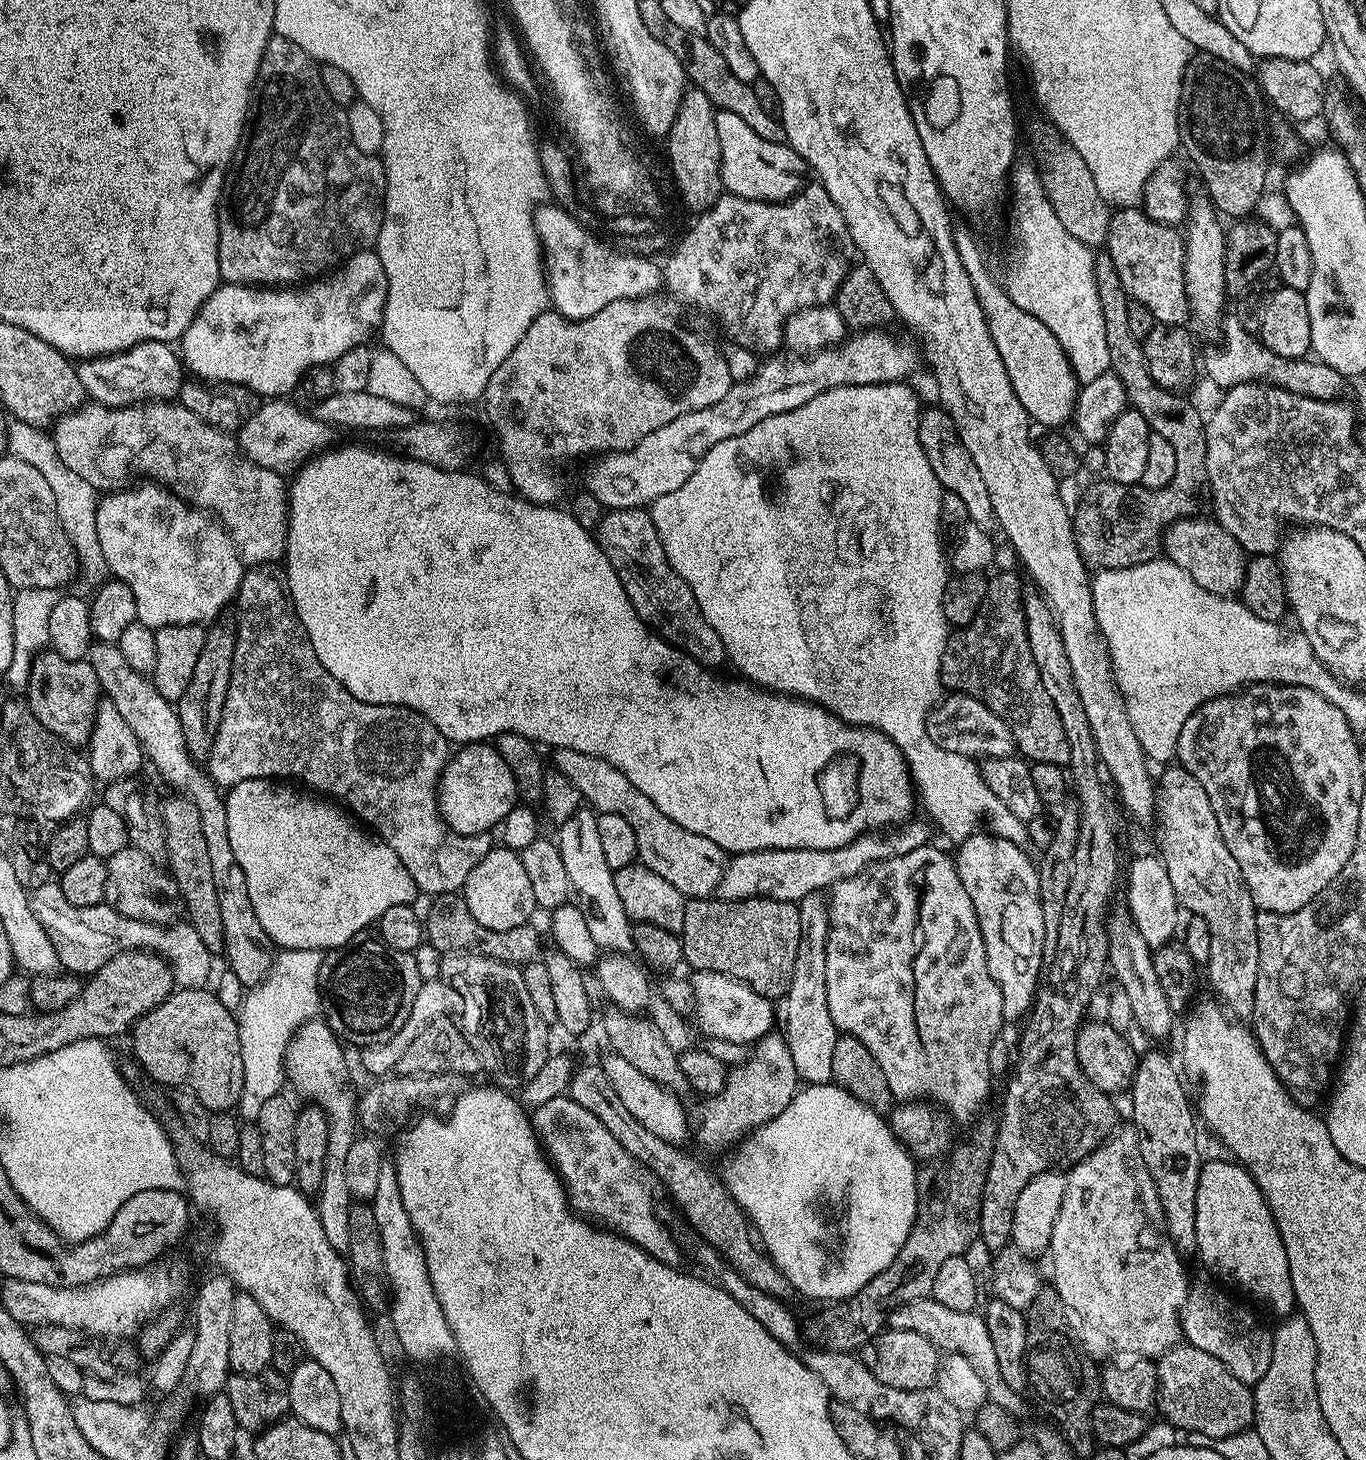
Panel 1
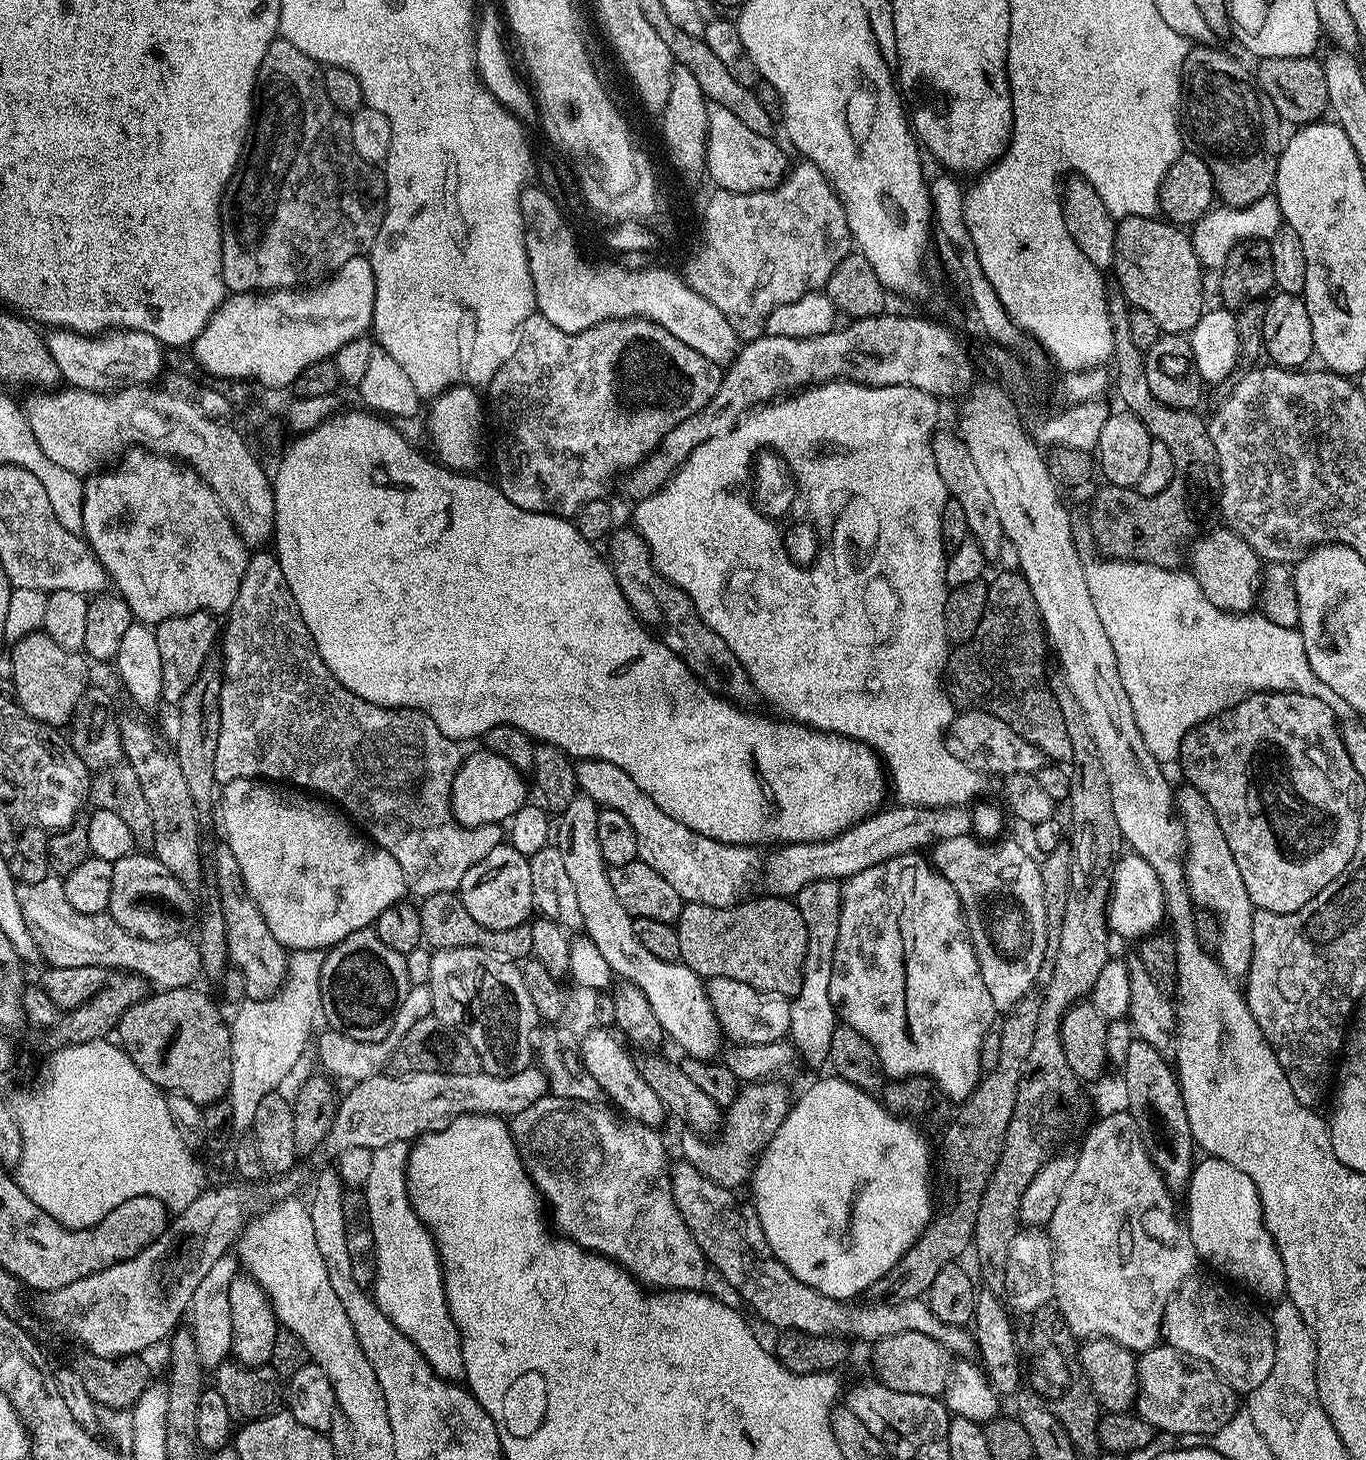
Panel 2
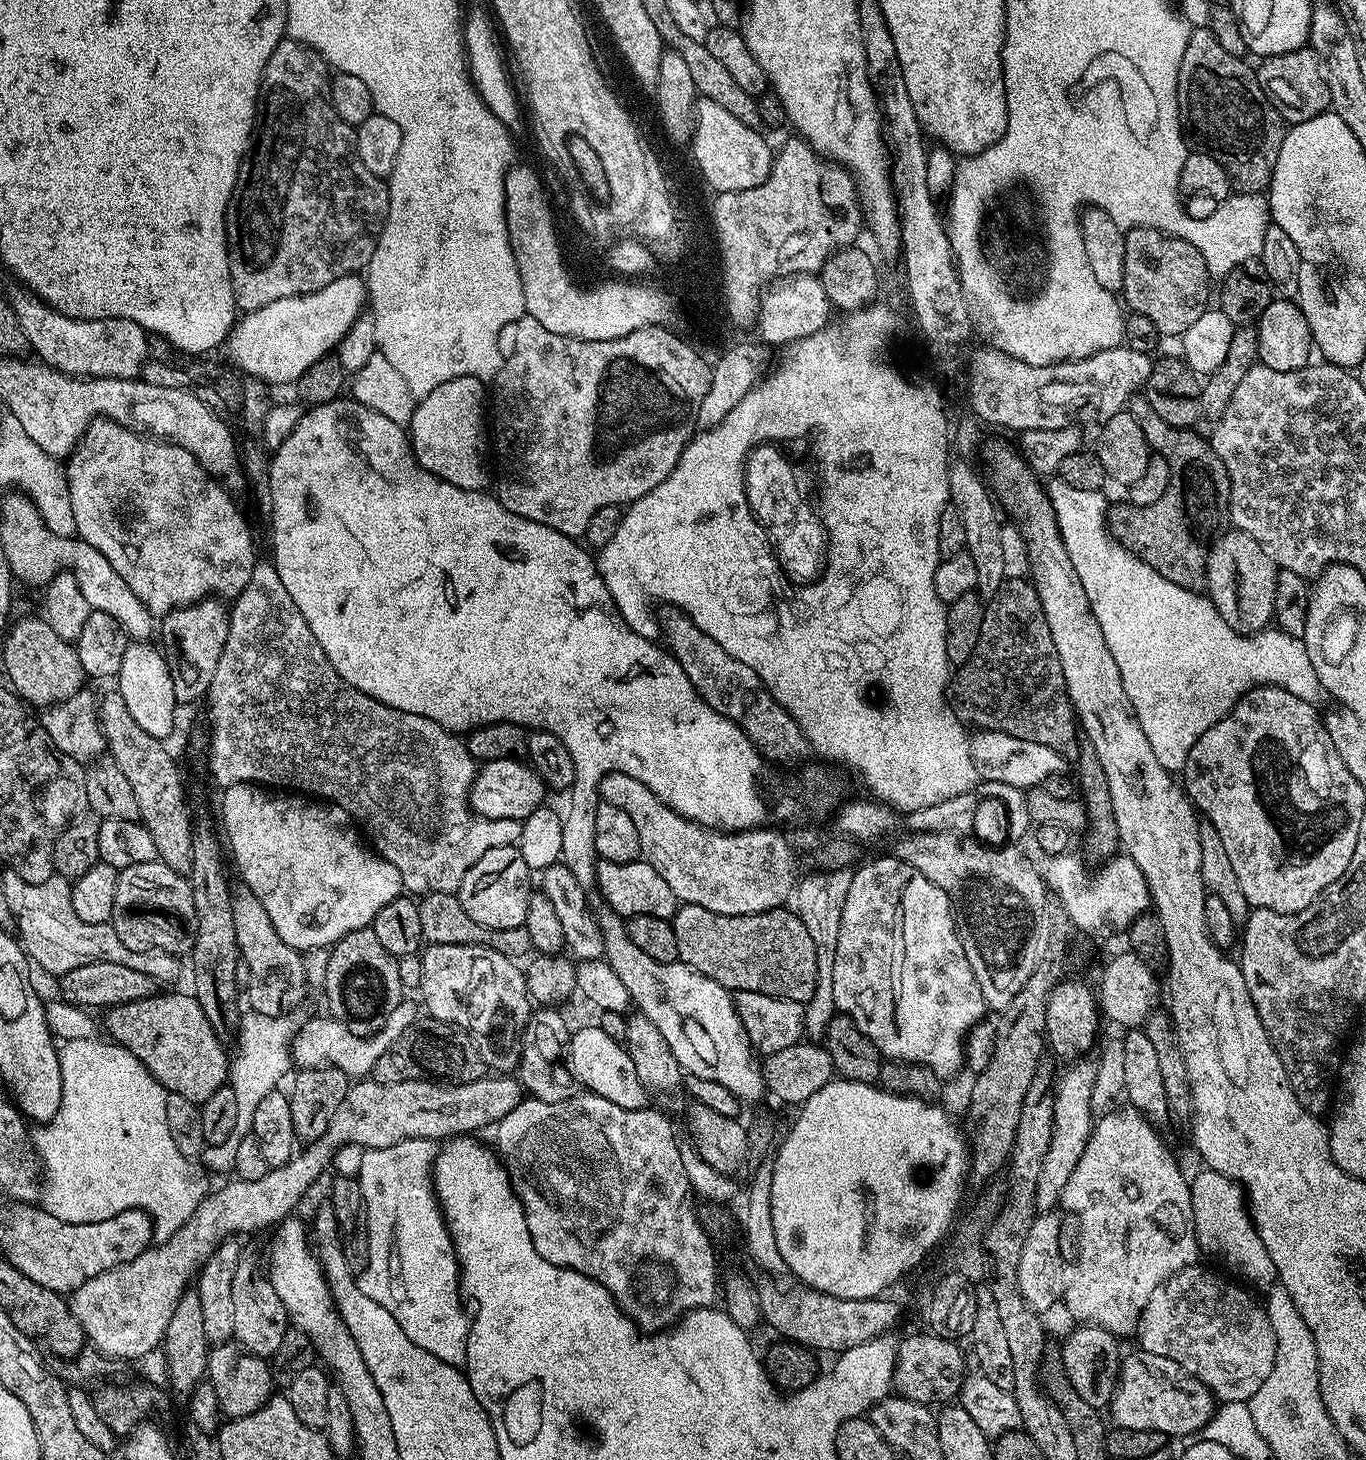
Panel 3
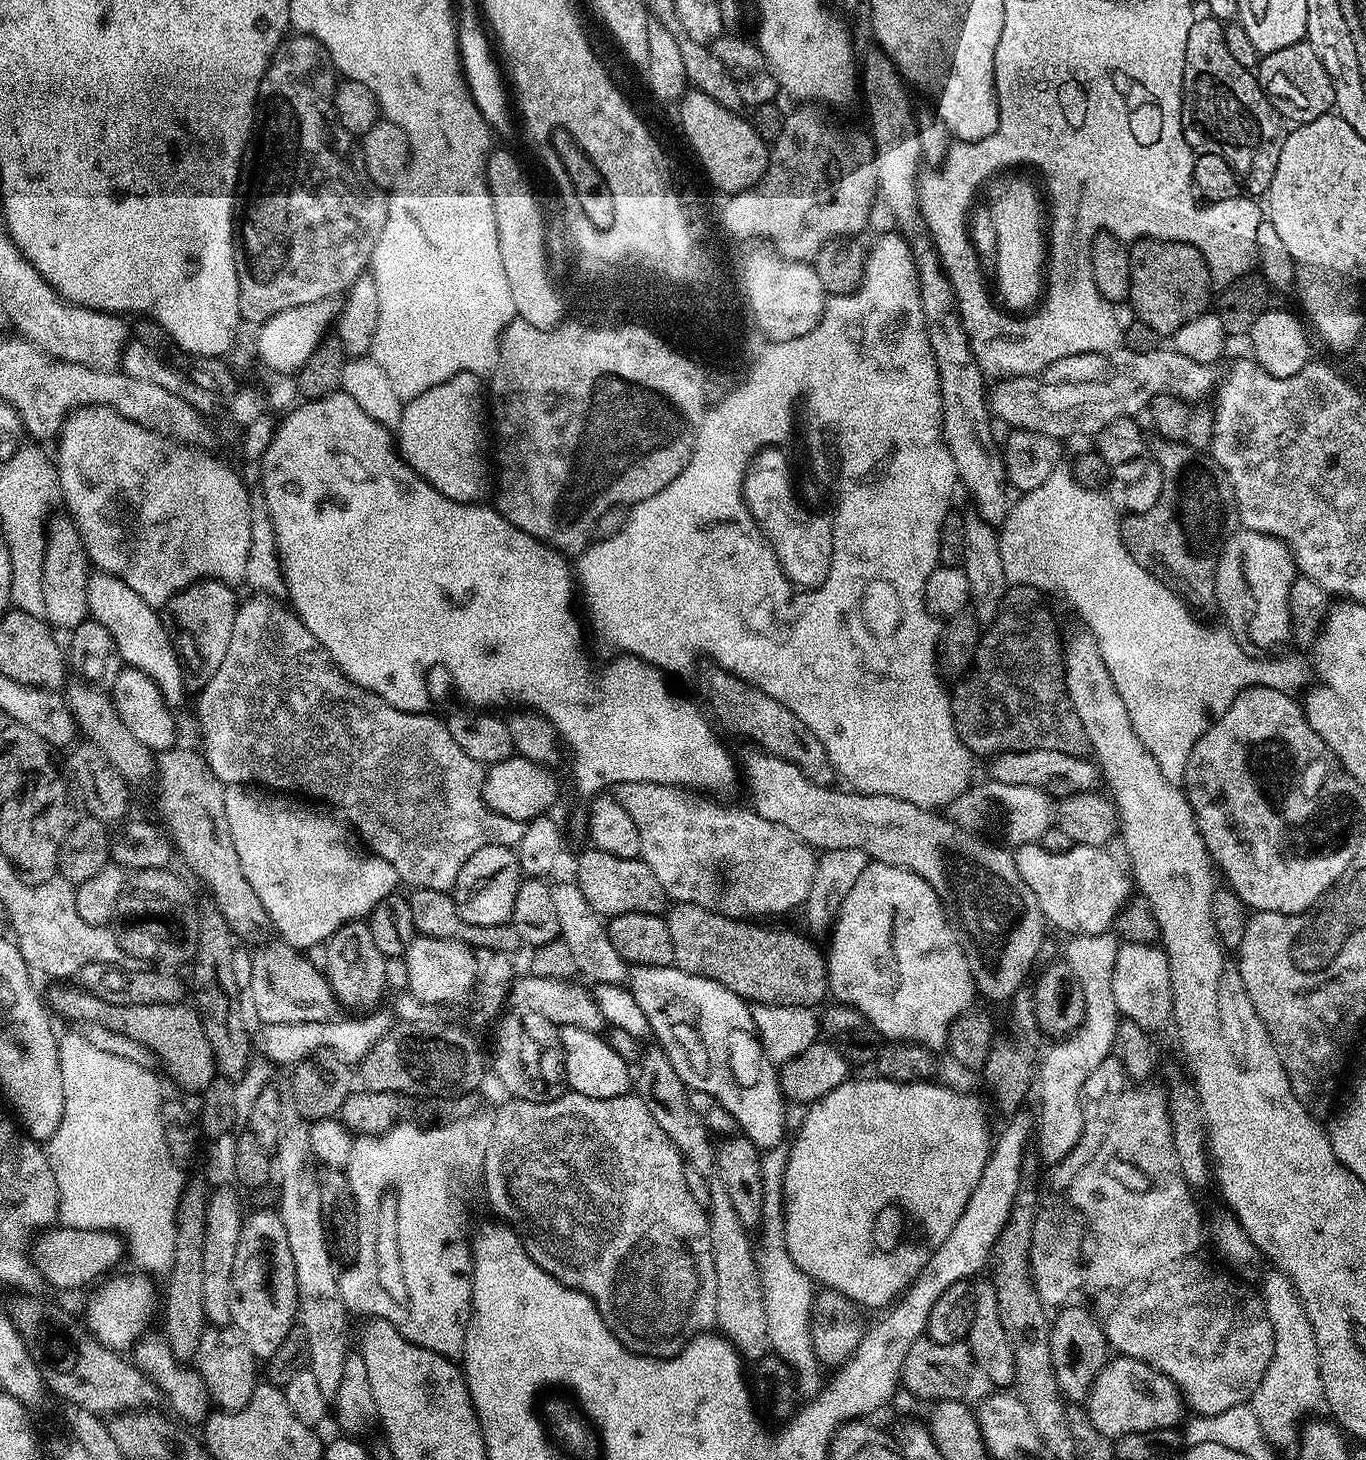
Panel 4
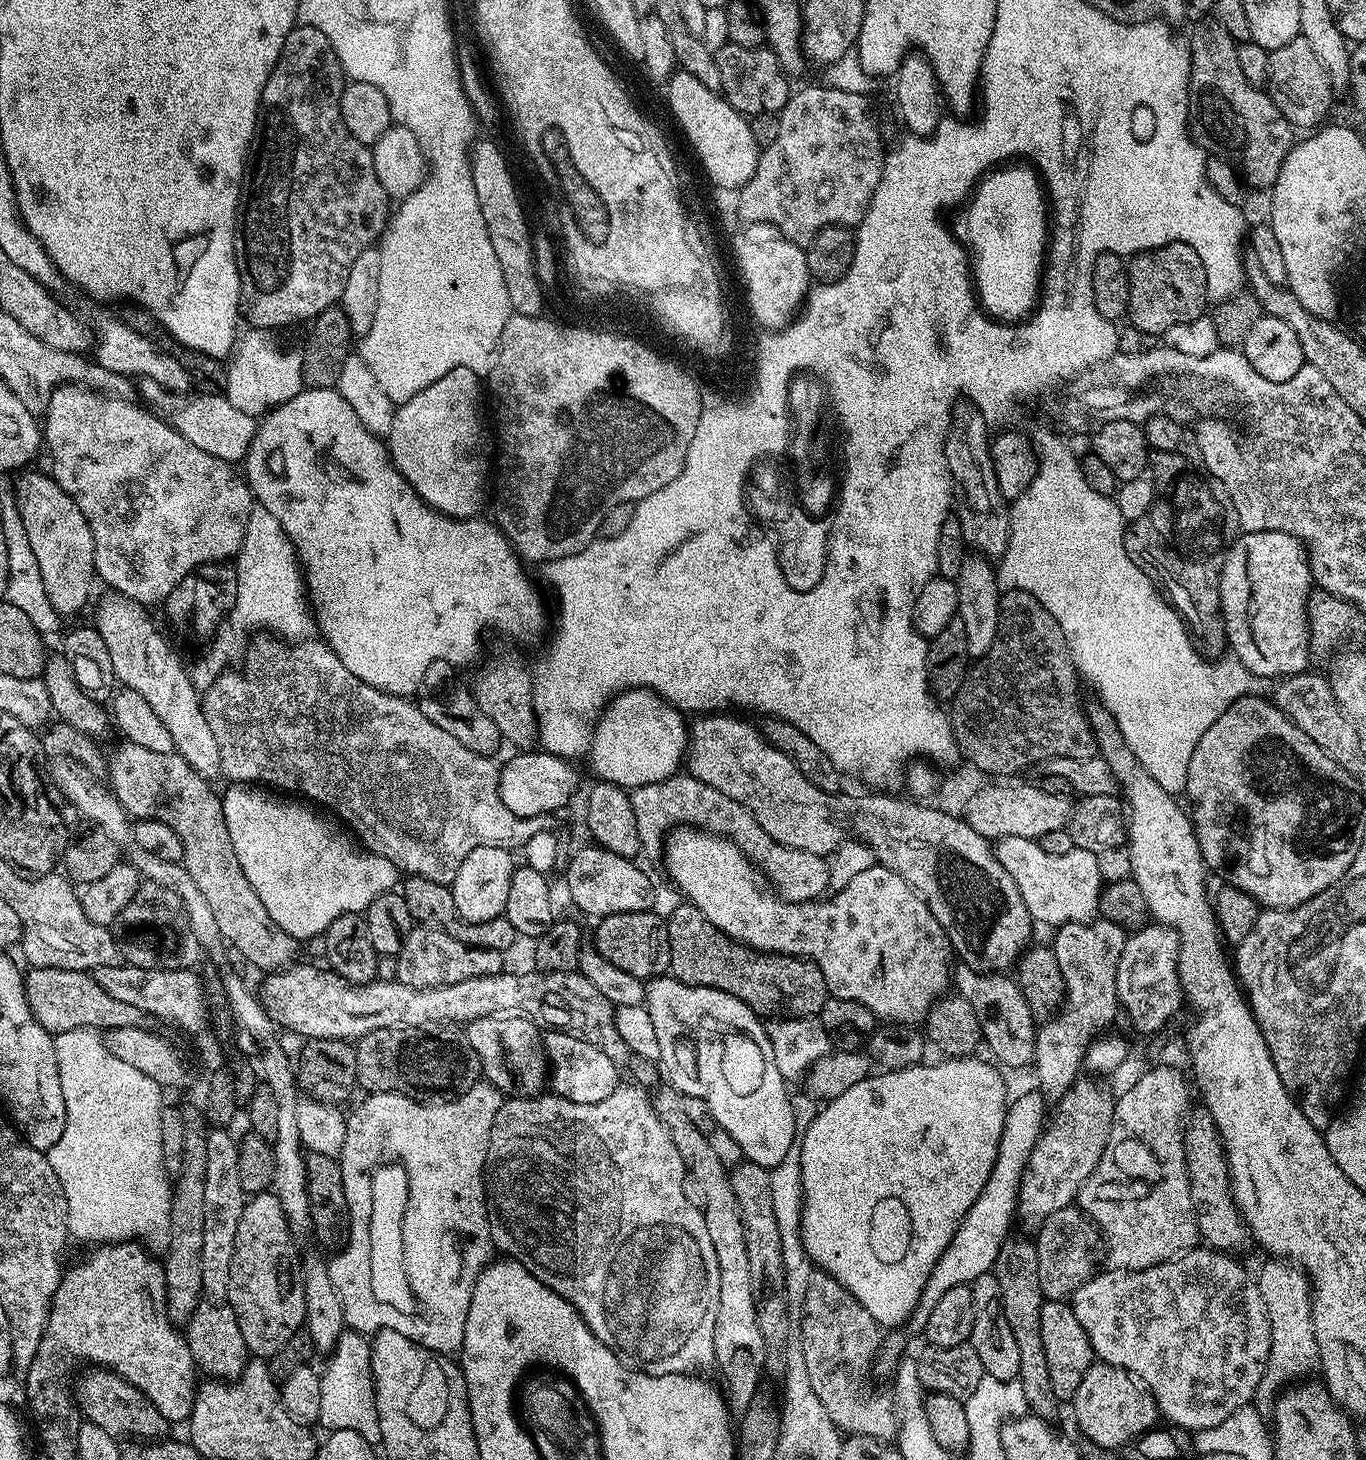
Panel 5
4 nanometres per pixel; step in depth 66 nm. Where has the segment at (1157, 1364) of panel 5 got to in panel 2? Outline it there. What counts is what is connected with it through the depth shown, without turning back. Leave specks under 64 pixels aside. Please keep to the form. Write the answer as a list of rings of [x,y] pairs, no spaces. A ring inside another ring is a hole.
[[[1185,1279],[1164,1307],[1163,1339],[1167,1347],[1209,1364],[1237,1394],[1249,1394],[1266,1381],[1273,1369],[1275,1331],[1272,1321],[1254,1305],[1239,1300],[1227,1288],[1227,1283],[1219,1279],[1196,1279]]]

